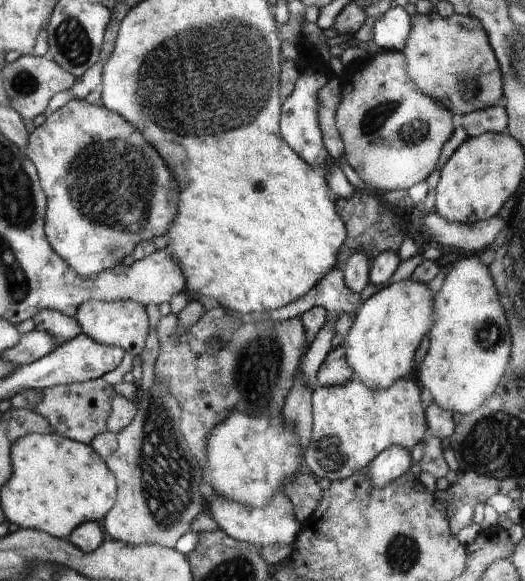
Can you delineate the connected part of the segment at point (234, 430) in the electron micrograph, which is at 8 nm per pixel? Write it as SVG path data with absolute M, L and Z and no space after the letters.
M231 413L220 424L217 424L207 440L208 472L204 482L208 482L219 495L225 499L232 499L236 503L242 503L247 507L258 508L269 503L274 491L282 489L282 486L293 479L301 464L304 463L299 438L292 423L286 423L281 416L272 418L251 417L244 413Z

